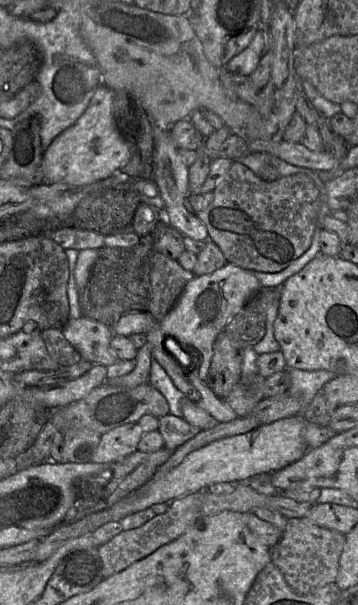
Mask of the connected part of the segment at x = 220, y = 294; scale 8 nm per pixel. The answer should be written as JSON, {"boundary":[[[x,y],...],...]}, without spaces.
{"boundary":[[[227,263],[226,266],[214,271],[211,274],[196,276],[185,286],[182,294],[177,300],[174,307],[159,322],[160,330],[164,338],[172,337],[176,344],[182,347],[193,347],[199,352],[198,377],[206,381],[214,354],[214,342],[225,327],[246,304],[257,293],[262,285],[255,276],[256,271],[250,271],[240,268],[234,264]]]}

